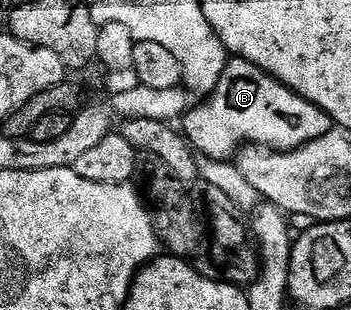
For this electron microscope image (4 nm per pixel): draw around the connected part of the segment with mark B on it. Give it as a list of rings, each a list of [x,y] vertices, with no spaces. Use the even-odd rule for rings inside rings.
[[[237,58],[227,59],[224,74],[220,74],[220,82],[216,90],[209,99],[199,104],[202,104],[199,108],[198,105],[191,107],[190,111],[182,117],[180,128],[195,153],[215,162],[229,161],[243,147],[244,142],[273,148],[276,152],[290,152],[316,138],[324,138],[324,134],[328,134],[330,129],[335,127],[334,119],[324,110],[320,110],[320,106],[308,102],[303,96],[296,94],[291,88],[284,86],[252,62]]]

